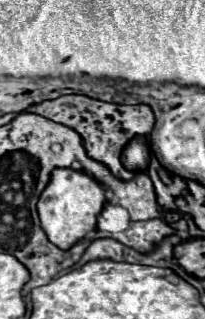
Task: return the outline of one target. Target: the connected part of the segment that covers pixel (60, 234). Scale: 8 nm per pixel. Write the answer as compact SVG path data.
M54 169L48 187L40 195L38 215L40 215L40 223L48 239L56 247L66 251L74 243L78 243L86 233L96 229L96 221L104 205L106 205L104 189L94 177L82 171L74 171L74 169Z

